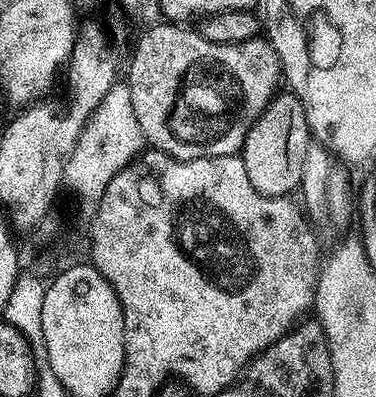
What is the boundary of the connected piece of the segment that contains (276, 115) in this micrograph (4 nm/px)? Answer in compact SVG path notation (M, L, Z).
M291 92L277 93L258 120L252 123L242 147L250 184L254 184L254 188L266 196L282 198L291 195L291 190L295 191L302 180L302 164L309 145L310 135L302 104Z

